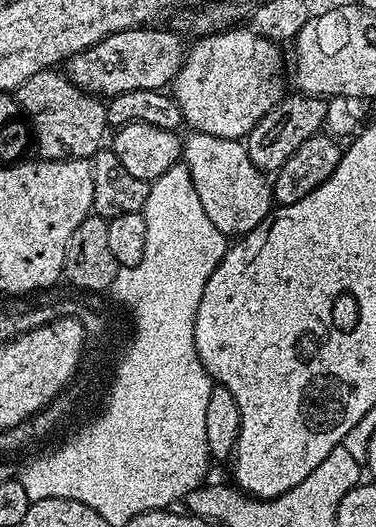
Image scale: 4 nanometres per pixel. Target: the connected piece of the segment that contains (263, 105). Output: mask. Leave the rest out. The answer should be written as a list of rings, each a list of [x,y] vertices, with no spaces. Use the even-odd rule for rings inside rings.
[[[237,25],[226,31],[217,31],[215,35],[206,35],[195,40],[196,43],[187,48],[184,56],[184,64],[178,69],[175,79],[170,84],[170,94],[176,100],[178,109],[182,109],[182,117],[187,126],[192,126],[193,132],[201,135],[209,135],[210,137],[226,137],[227,139],[243,140],[254,129],[254,125],[258,125],[258,121],[262,121],[262,117],[266,117],[266,113],[270,113],[270,109],[274,109],[274,105],[278,105],[278,101],[283,99],[286,94],[284,88],[284,79],[286,83],[286,63],[284,67],[284,59],[280,56],[281,48],[273,43],[271,39],[264,39],[248,25]]]

